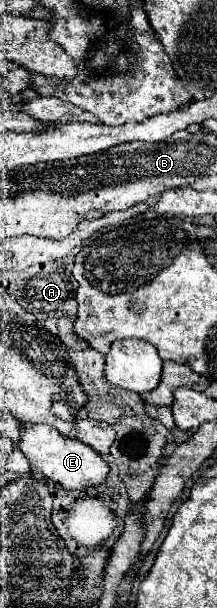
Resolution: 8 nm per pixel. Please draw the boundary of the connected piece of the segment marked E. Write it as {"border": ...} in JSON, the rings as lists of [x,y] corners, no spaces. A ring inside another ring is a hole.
{"border":[[[18,422],[18,430],[20,430],[18,448],[22,450],[26,460],[32,464],[32,468],[38,468],[48,480],[62,484],[66,490],[86,490],[106,480],[110,472],[110,464],[100,454],[96,454],[96,450],[90,450],[84,442],[78,442],[76,438],[66,438],[58,430],[46,424]]]}

